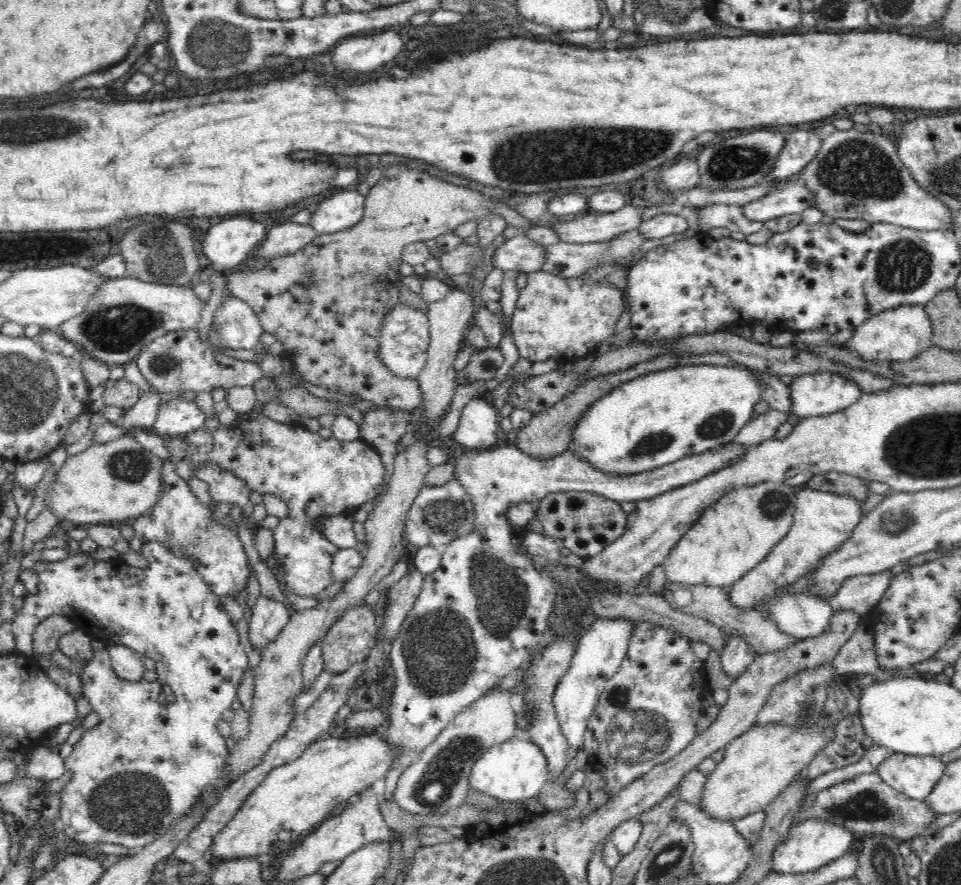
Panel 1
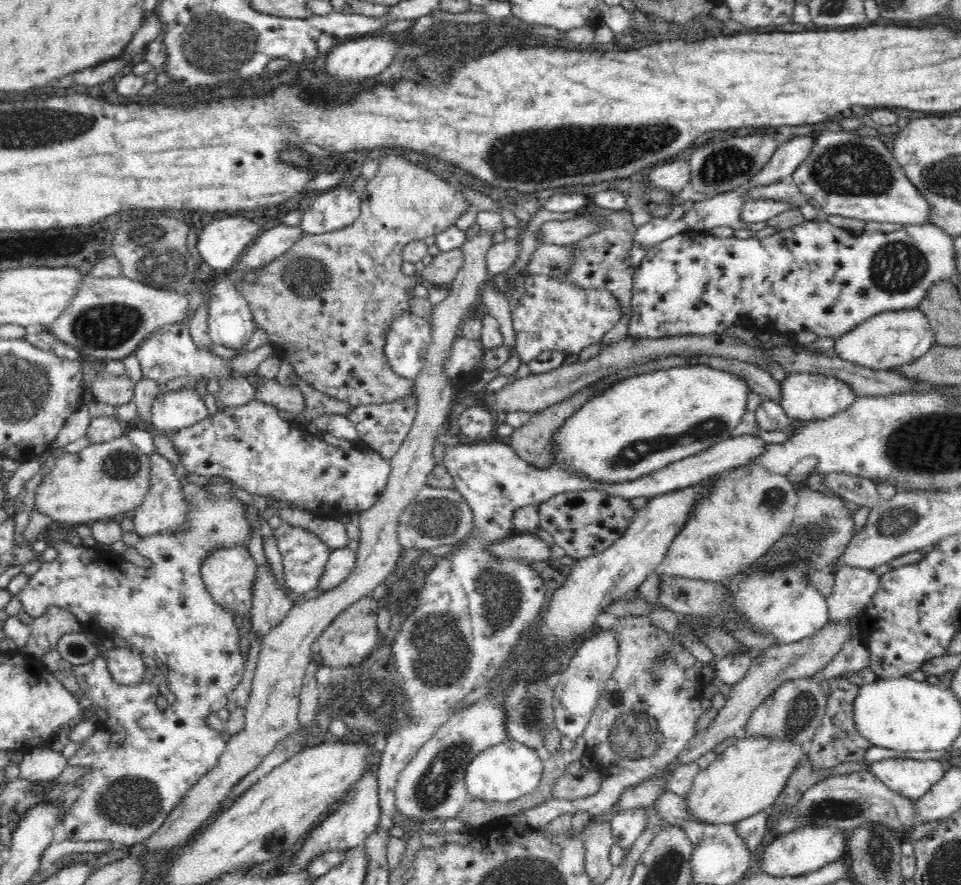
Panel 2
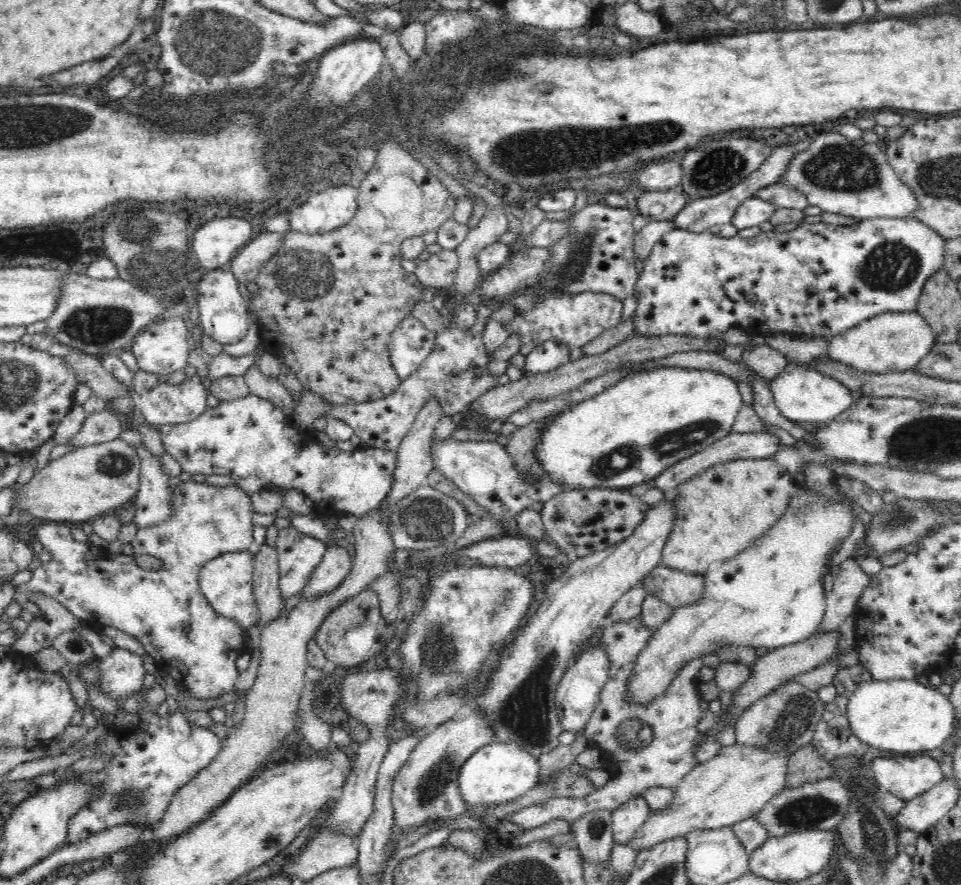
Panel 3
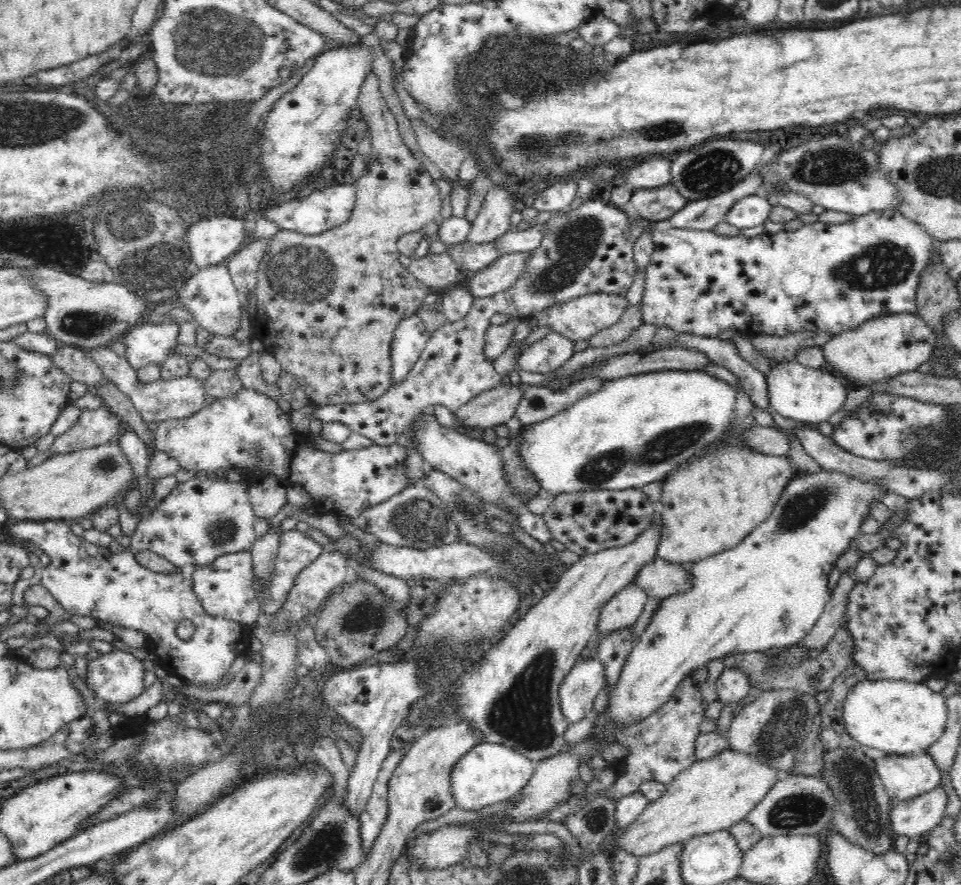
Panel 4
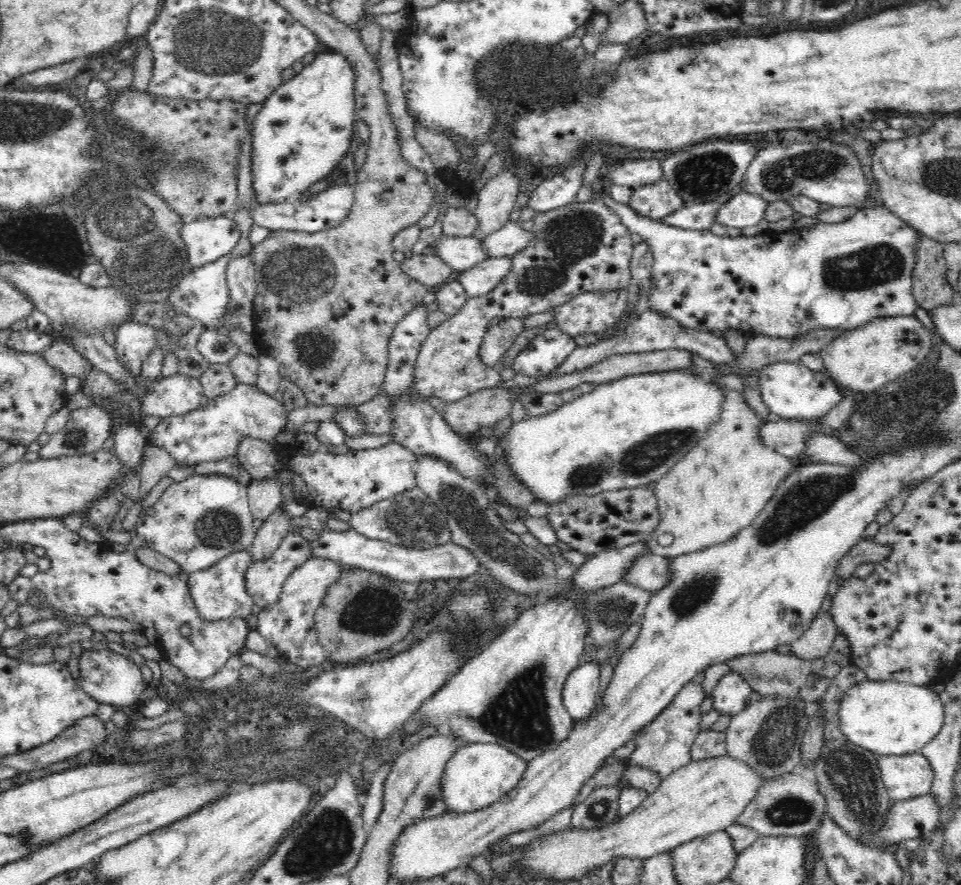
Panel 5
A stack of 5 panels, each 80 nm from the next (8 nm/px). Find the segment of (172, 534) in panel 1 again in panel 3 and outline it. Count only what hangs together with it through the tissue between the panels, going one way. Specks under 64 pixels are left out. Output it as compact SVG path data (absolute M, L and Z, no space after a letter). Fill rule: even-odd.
M134 445L142 462L140 474L140 490L135 501L135 517L133 522L140 528L148 528L154 524L162 524L174 516L172 498L174 491L170 489L169 476L165 474L159 458L153 456L144 445ZM249 551L225 552L206 562L198 576L200 591L215 612L234 619L244 630L257 624L258 607L253 595L254 555Z

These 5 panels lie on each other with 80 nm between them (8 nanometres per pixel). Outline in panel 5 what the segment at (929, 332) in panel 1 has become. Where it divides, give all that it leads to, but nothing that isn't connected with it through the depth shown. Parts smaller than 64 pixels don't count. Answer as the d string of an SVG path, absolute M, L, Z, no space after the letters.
M916 315L878 317L838 336L820 353L824 361L824 372L835 381L845 394L874 394L885 384L902 374L914 371L928 358L932 348L929 330L924 328Z

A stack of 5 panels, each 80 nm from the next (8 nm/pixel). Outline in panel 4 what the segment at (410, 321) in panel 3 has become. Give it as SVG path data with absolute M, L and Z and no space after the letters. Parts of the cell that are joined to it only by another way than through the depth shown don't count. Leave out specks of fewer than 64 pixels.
M415 314L406 317L398 324L391 343L393 386L403 383L408 377L432 334L426 330L424 323Z

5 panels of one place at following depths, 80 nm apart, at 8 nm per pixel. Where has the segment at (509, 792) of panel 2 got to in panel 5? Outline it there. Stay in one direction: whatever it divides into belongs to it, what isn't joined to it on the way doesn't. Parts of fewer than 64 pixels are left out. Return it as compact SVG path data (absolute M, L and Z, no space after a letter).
M466 743L458 748L458 752L454 752L442 772L442 798L447 803L448 813L475 812L495 804L516 788L526 768L528 761L502 745Z

